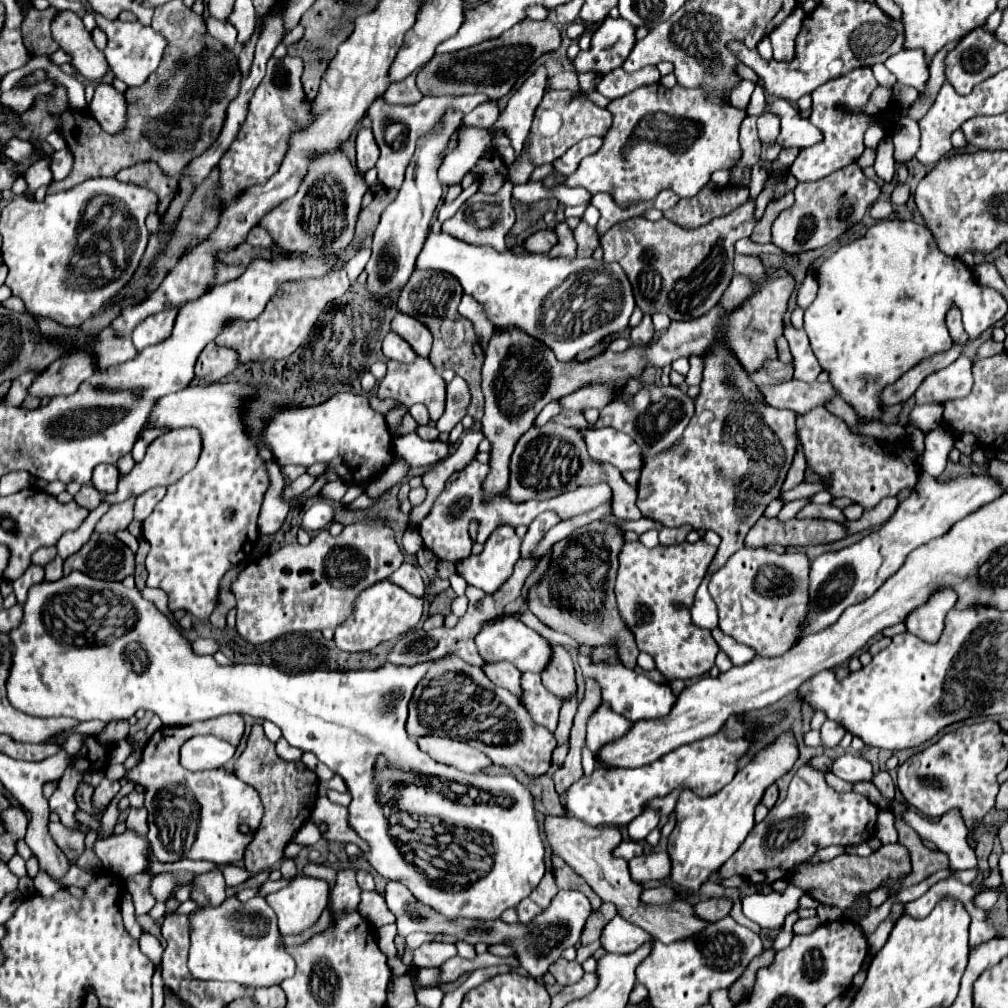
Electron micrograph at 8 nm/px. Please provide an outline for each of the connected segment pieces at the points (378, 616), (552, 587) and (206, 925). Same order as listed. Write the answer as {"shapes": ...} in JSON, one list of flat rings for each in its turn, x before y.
{"shapes":[[[383,580,363,590,357,596,357,600,353,602,351,614,345,618,341,626,335,628,333,642,339,650,345,650,345,652,373,650,377,644,399,638,409,628,417,626,421,620,421,614,423,614,423,600,417,600,415,596,407,596,407,592,401,592,401,588,393,588,389,580]],[[593,522,577,528,571,536,553,546,549,570,533,588,529,588,527,598,529,610,551,630,563,632,587,648,597,648,611,642,617,648,617,658,621,664,635,668,635,660,639,656,635,640,629,628,619,622,619,614,609,612,609,606,617,606,613,586,623,544,623,530,611,522]],[[231,896,217,908,199,908,191,914,189,970,197,980,237,982,251,988,281,984,281,980,293,976,295,964,285,948,277,946,279,938,277,916,265,904,265,898,255,896,243,904]]]}

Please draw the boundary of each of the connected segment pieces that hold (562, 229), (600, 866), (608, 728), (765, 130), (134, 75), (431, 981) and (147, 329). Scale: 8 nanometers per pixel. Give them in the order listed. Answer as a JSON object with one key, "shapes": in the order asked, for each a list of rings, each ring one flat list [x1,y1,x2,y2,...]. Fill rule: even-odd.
{"shapes":[[[561,222,561,224,557,224,555,232,558,237,558,243,549,252,549,256,569,256,569,258,573,258,575,256,575,250,577,250,577,244,573,240,571,228,565,222]],[[547,816,545,820,545,834,547,840,551,844,553,854,561,856,593,890,595,894,603,900,603,902,611,902,617,906,619,916,623,916,627,922,643,928,645,932,649,932,655,940,663,942,663,944,671,944,677,940,687,940,689,936,701,932,703,928,709,926,707,920,701,920,695,910,693,904,683,902,683,900,675,900,673,906,649,906,643,904,639,900,643,888,641,884,633,884,631,876,629,876,629,868,627,862,623,858,615,858,613,850,619,846,621,842,621,832,615,826,589,826,581,820,577,820,575,816]],[[601,702,599,708,593,712,593,716,587,720,587,746,591,752,597,752,601,744,609,744,615,738,621,738,625,732,629,732,633,724,629,720,617,716,607,702]],[[763,114,757,120,757,130,759,130,759,138,775,138,779,136,779,118,773,114]],[[95,14,95,20,97,20,97,26,109,38,105,56,107,56,109,68,113,70,115,78,123,80,127,86,145,84,145,80,159,68,167,40,157,30,153,30,151,26,143,26,141,22,121,22,121,20,111,22,111,20,105,20,101,14]],[[418,968,415,977,422,986,435,985,439,977,439,968]],[[167,308,155,316,145,318,135,330,133,330,133,344,137,350,147,348,151,344,157,344,161,340,165,340,165,336,169,336,169,332,173,330,173,322,177,316,179,308]]]}

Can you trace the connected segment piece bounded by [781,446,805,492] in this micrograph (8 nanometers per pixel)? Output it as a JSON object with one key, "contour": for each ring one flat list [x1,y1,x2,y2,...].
{"contour":[[799,446,799,450,797,450,797,456,795,456,795,460,793,460,793,464,791,464,791,468,789,468,789,474,787,474,787,478,785,478,785,482,783,482,783,492,787,492,787,490,791,490,793,486,797,486,797,484,801,484,803,482,803,476,805,476,805,458,801,456,801,446]]}

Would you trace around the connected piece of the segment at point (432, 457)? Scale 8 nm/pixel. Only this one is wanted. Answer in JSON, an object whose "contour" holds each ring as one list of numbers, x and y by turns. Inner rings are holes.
{"contour":[[405,434,391,442,391,452,403,456,411,468,435,466,449,454,449,446,439,440,421,440,417,434],[427,462,427,464,425,464]]}

